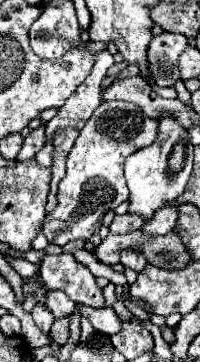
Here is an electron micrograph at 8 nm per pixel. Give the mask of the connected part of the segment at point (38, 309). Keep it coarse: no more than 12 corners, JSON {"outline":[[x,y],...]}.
{"outline":[[43,304],[31,310],[35,324],[45,334],[55,320],[55,316]]}

